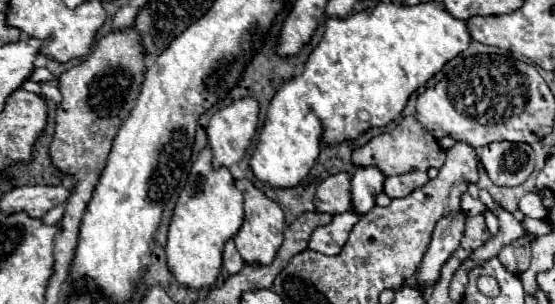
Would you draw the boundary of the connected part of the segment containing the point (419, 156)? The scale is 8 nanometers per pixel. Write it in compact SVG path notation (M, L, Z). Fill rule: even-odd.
M408 116L392 132L378 134L362 148L352 150L350 160L354 166L376 166L384 176L394 176L394 174L406 174L416 168L418 170L428 170L432 166L440 168L446 160L446 150L440 148L436 138L432 138L432 134L428 134L420 126L416 116Z

